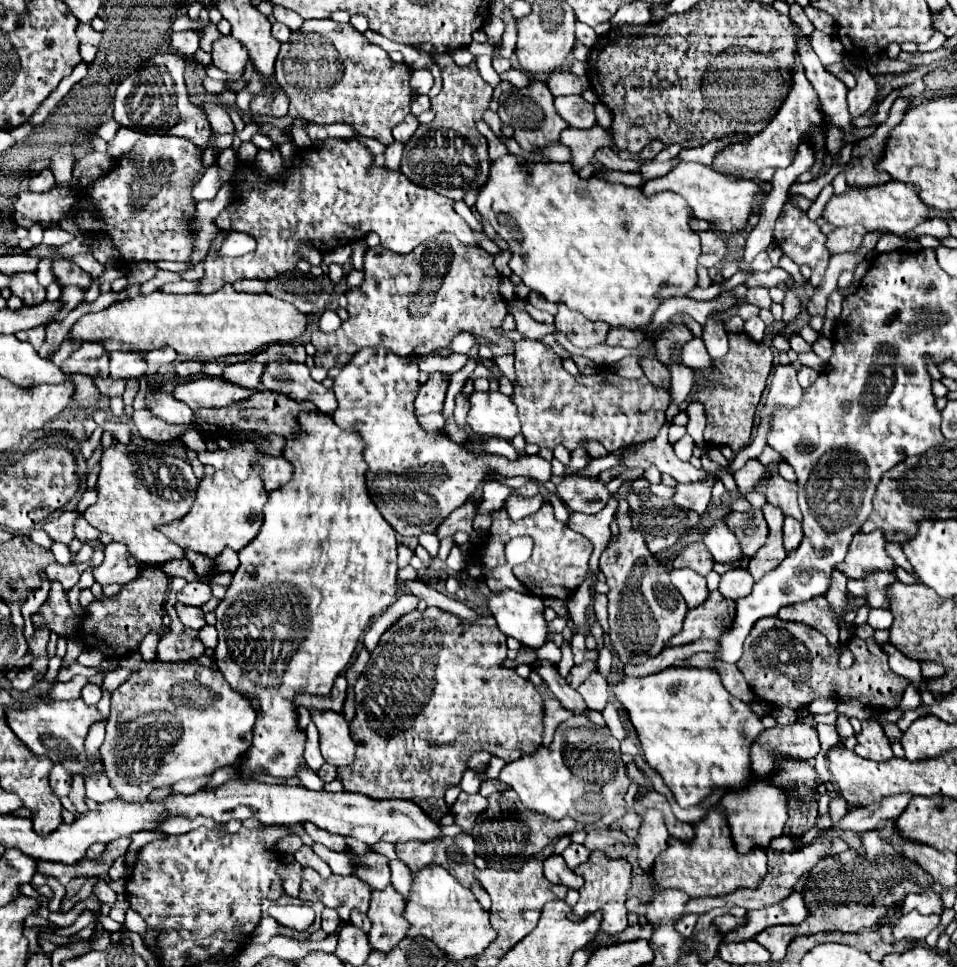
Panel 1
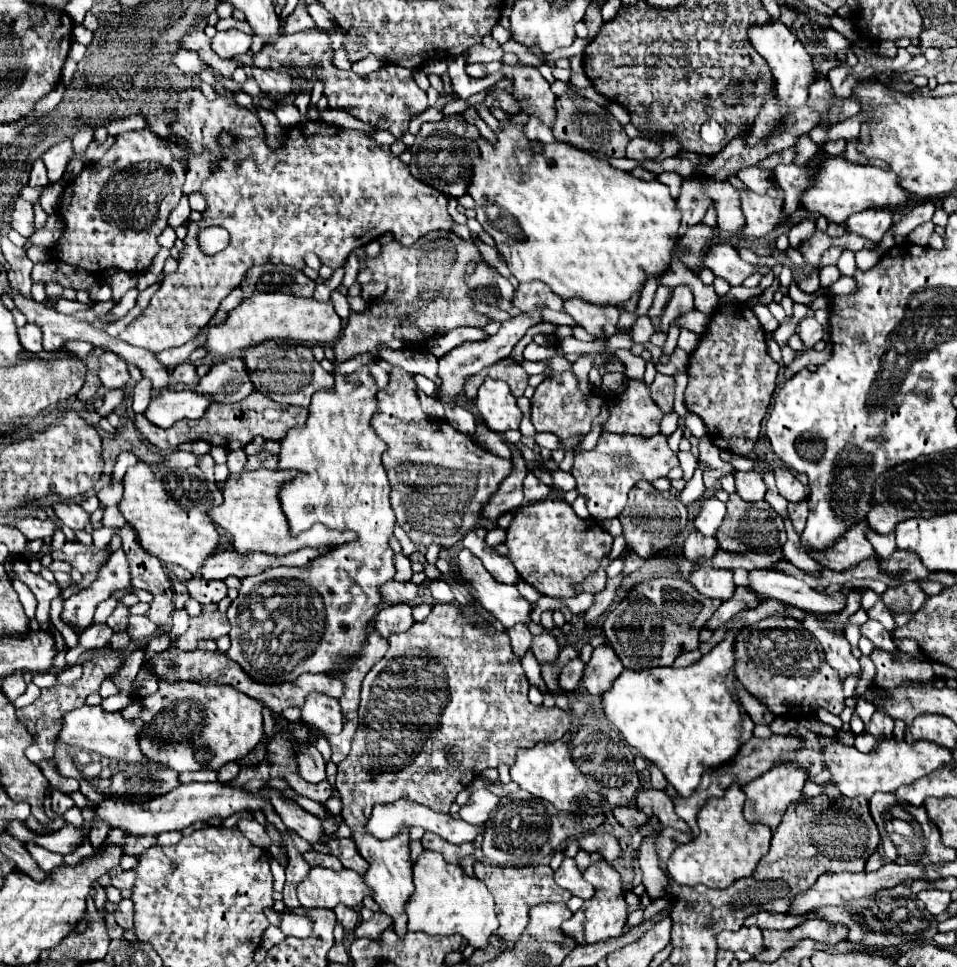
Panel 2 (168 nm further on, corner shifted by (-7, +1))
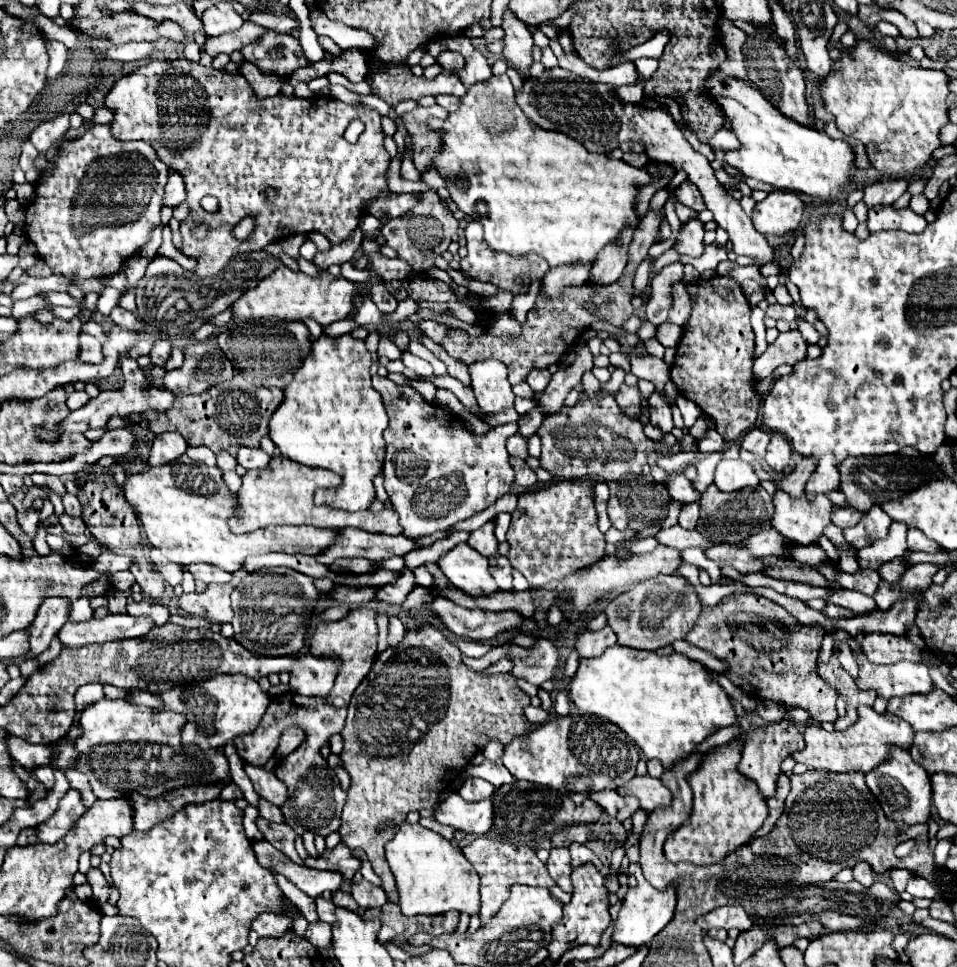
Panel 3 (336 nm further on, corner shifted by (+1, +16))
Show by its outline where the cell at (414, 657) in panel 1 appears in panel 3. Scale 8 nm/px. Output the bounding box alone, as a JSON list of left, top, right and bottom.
[340,624,536,902]

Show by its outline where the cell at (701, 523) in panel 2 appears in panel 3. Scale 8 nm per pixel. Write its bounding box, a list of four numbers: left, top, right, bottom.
[668,474,702,504]

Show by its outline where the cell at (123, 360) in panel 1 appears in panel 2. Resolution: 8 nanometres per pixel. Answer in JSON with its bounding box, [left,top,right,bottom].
[98,351,130,389]

